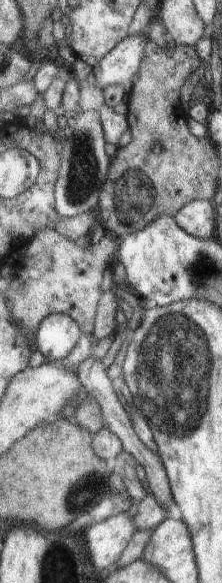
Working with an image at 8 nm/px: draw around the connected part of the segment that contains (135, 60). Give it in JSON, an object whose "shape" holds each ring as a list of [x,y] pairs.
{"shape":[[[147,33],[129,36],[107,59],[94,69],[98,86],[106,90],[110,85],[124,83],[132,93],[136,81],[134,77],[146,59],[146,45],[150,41]]]}

